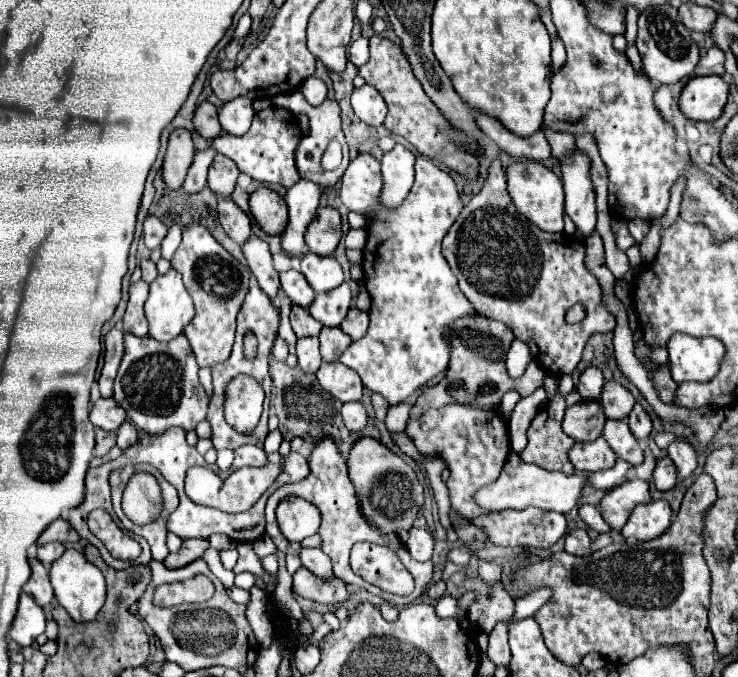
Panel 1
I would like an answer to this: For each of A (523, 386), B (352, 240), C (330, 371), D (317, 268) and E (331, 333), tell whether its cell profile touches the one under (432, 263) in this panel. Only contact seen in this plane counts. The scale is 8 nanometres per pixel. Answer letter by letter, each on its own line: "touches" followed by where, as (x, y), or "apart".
A: touches (446, 339)
B: touches (366, 240)
C: touches (353, 370)
D: apart
E: touches (345, 350)

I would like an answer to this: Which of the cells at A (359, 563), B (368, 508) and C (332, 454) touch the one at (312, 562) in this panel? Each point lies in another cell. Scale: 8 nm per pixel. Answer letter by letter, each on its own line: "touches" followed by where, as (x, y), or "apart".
A: apart
B: apart
C: touches (330, 560)

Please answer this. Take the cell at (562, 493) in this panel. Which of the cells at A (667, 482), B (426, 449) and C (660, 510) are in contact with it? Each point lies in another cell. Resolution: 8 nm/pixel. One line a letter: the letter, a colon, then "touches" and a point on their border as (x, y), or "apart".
A: apart
B: touches (488, 484)
C: apart

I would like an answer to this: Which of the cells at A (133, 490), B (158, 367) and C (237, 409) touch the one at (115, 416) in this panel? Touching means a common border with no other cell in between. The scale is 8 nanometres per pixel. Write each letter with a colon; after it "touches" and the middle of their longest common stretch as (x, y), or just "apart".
A: apart
B: touches (121, 407)
C: apart

